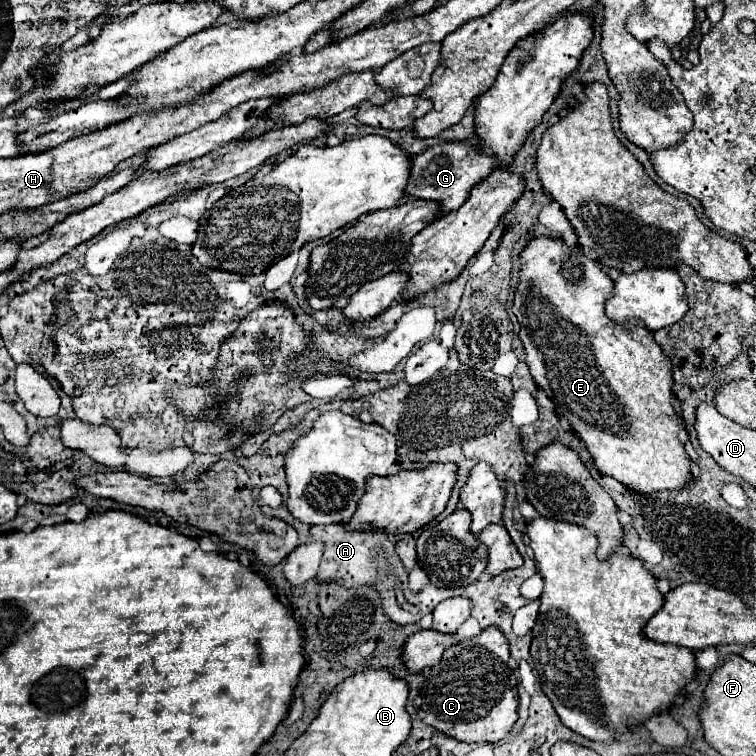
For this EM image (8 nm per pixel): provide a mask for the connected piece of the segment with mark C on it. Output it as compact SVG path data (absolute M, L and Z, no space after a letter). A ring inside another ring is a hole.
M489 626L479 636L471 638L471 640L461 640L459 644L445 650L441 662L431 666L429 678L421 686L423 722L451 738L457 738L457 740L469 742L469 744L471 742L497 742L497 740L505 738L507 732L517 722L517 708L519 708L517 678L509 664L511 664L509 662L509 642L497 626Z

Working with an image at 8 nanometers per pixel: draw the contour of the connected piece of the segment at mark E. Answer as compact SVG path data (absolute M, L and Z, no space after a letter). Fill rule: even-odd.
M535 238L527 244L527 248L521 252L521 282L517 286L517 292L515 292L515 300L513 300L513 312L521 324L521 330L519 330L519 338L521 338L521 344L525 348L525 354L527 354L527 364L529 364L529 370L531 370L531 376L533 380L537 382L539 388L543 388L549 396L549 400L553 400L555 404L555 412L559 416L563 416L573 432L583 440L583 444L587 446L589 454L593 456L597 468L615 478L617 482L625 484L627 488L631 490L637 490L639 494L655 494L655 492L661 492L661 490L681 490L681 488L689 488L691 482L693 482L693 474L691 474L691 460L687 456L687 450L685 450L685 444L679 440L679 432L683 432L683 424L681 424L681 418L679 418L679 412L675 410L673 406L673 400L675 400L675 394L673 394L673 376L671 376L671 358L661 350L661 346L653 340L653 332L647 332L647 328L639 328L639 324L635 324L635 328L619 328L619 324L611 322L607 316L605 316L605 302L611 298L613 294L613 282L611 278L599 268L599 264L591 258L587 258L583 254L581 248L569 248L563 240L559 238Z

